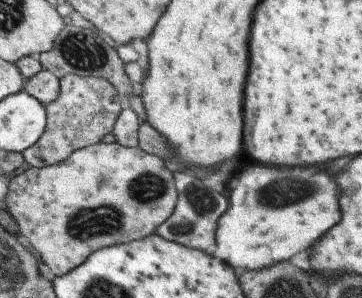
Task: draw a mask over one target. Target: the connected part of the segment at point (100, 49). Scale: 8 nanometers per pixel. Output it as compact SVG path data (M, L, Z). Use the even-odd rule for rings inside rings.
M67 22L67 26L62 30L62 34L55 43L55 48L40 54L38 57L44 68L50 70L57 78L62 79L68 74L78 74L82 77L101 77L113 82L123 97L124 94L127 94L127 97L133 95L133 82L125 74L125 64L119 58L116 47L105 42L105 38L101 38L101 34L95 30L81 28Z

